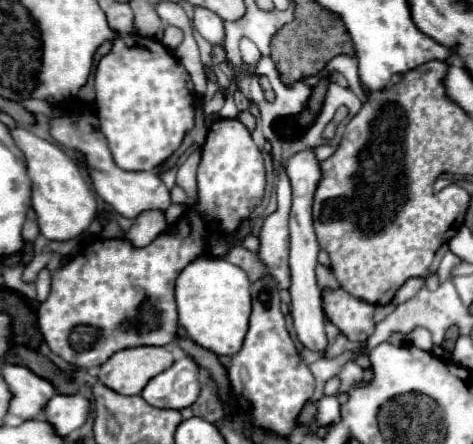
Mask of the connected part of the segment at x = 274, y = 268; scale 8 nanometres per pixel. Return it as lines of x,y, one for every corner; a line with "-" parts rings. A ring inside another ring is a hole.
278,167
278,211
272,213
260,231
260,251
258,257
266,269
278,279
282,289
290,287
290,267
288,267
288,215
290,215
290,181
286,179
284,167

